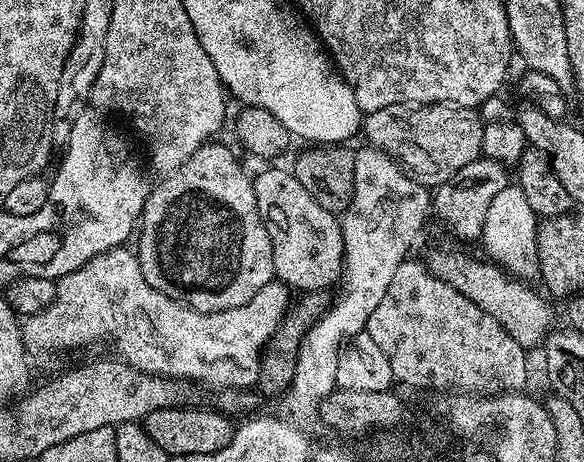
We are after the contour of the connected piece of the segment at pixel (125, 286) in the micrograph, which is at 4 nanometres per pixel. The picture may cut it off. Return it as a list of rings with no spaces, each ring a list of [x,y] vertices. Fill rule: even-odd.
[[[127,247],[111,248],[109,252],[98,254],[90,262],[86,262],[86,266],[82,266],[78,270],[74,270],[70,274],[61,276],[56,281],[56,301],[50,306],[46,306],[46,310],[42,310],[38,314],[27,317],[22,324],[22,338],[24,346],[28,349],[33,357],[36,356],[52,356],[55,352],[64,352],[67,348],[84,348],[87,344],[96,344],[99,340],[112,340],[112,344],[116,347],[115,355],[124,361],[130,367],[138,369],[138,371],[147,372],[154,376],[163,376],[173,382],[181,382],[180,380],[197,380],[200,384],[205,384],[208,388],[216,388],[215,390],[225,389],[251,389],[257,383],[257,375],[260,371],[260,363],[262,361],[262,350],[267,346],[268,340],[279,328],[284,317],[288,315],[290,307],[290,288],[283,282],[273,282],[262,286],[262,290],[258,290],[258,294],[254,294],[254,298],[250,298],[250,302],[246,302],[242,306],[236,306],[230,310],[222,310],[221,312],[199,312],[196,308],[191,308],[189,304],[182,303],[181,300],[170,298],[166,294],[162,294],[158,290],[154,290],[154,286],[150,286],[150,282],[146,282],[146,278],[140,269],[140,261]]]

